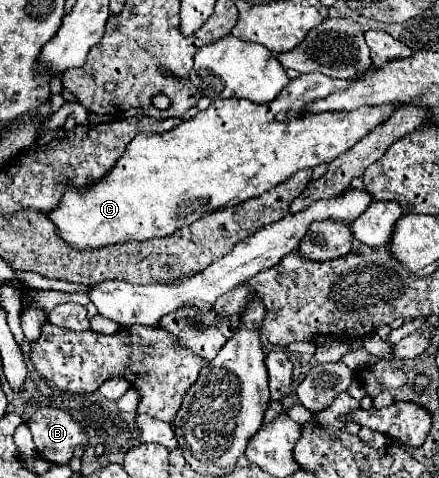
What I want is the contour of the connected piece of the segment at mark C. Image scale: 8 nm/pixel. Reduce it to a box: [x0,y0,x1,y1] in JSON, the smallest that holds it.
[46,74,392,250]

